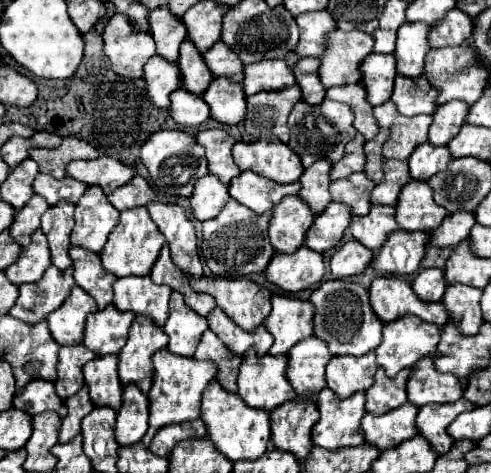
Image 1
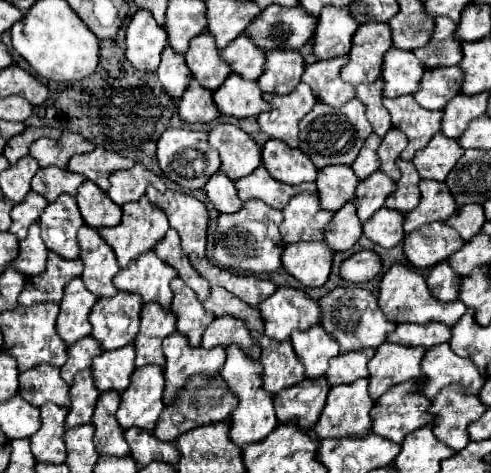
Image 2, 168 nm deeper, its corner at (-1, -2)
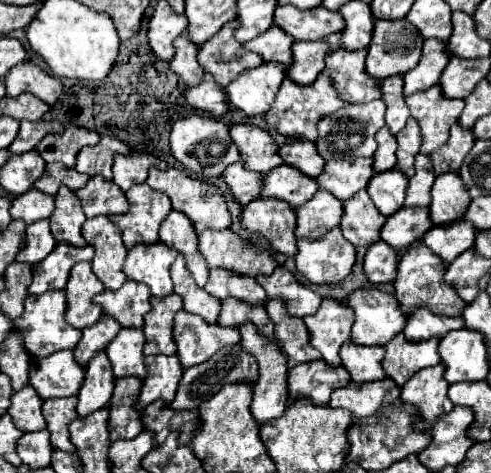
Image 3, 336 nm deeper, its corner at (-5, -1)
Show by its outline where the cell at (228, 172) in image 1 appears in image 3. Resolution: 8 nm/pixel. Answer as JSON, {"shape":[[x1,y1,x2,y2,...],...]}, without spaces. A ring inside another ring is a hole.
{"shape":[[247,123,233,125,231,139,239,147,245,167,249,167,251,171,267,173,283,165,283,159,279,155,279,145,269,135,269,131,255,125,247,125]]}

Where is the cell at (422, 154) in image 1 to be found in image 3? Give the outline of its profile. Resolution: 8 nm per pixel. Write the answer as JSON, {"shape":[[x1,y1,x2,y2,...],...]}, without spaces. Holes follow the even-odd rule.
{"shape":[[453,125,449,141,431,153,435,173,441,175,447,171,459,171,465,155,471,151,473,143,475,143,475,137,473,137,471,129,465,129,461,125]]}

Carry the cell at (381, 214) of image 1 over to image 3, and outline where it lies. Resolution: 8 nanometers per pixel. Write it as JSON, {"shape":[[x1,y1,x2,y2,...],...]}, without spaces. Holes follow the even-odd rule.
{"shape":[[401,207,397,213,387,217,381,229,381,239,395,249,403,249,419,241,431,227,429,207]]}

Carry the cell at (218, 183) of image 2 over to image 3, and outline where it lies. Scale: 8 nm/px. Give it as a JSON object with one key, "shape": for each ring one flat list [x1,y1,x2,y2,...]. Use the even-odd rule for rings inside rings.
{"shape":[[241,161,229,165,229,169,225,169,223,177,225,177,225,183,229,185,231,193,239,199,241,205,247,205,261,195,263,175,255,173,255,171,247,171]]}

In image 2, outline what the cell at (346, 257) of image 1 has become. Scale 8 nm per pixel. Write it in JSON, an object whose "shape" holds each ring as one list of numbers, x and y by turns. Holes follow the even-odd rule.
{"shape":[[361,250,341,262,339,276,345,282,361,284,361,282,375,278,379,274,379,270,381,270,381,258,373,250]]}

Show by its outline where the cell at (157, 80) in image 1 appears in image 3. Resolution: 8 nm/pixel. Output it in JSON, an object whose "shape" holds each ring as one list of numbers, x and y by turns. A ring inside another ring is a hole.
{"shape":[[179,35,175,39,175,47,177,47,177,53,175,57,171,59,171,69,191,87,191,85,197,85,201,83,203,79,203,67,199,65,197,61,197,53,199,53,199,47,195,43,191,43,185,35]]}

